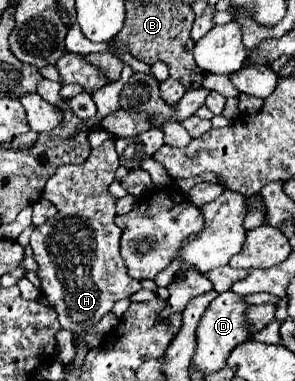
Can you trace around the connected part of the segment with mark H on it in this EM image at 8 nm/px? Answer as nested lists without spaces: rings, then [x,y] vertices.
[[[106,140],[100,148],[92,150],[88,160],[80,166],[62,166],[44,186],[42,196],[56,206],[56,216],[48,218],[42,226],[32,232],[30,246],[34,250],[34,260],[40,266],[38,278],[42,282],[42,294],[52,302],[58,312],[58,322],[70,332],[84,332],[100,322],[108,314],[114,302],[132,296],[142,286],[138,280],[132,280],[126,272],[124,260],[120,256],[120,228],[114,224],[116,216],[116,198],[108,192],[108,186],[114,182],[114,172],[118,168],[118,154],[114,150],[114,140]]]

